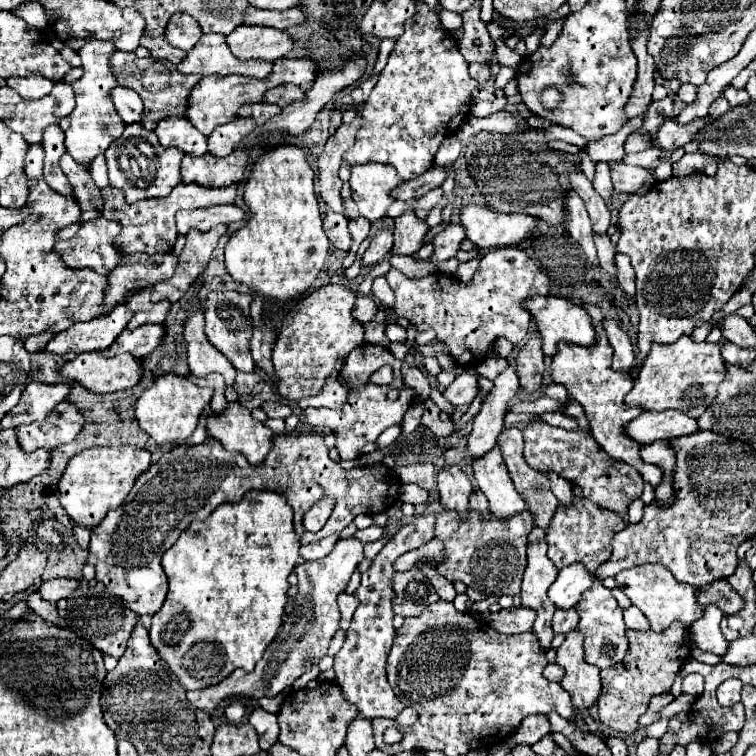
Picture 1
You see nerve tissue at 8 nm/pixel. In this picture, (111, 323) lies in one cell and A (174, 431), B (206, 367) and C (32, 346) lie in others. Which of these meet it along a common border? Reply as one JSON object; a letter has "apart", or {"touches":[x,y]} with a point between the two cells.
{"A":"apart","B":"apart","C":{"touches":[49,342]}}

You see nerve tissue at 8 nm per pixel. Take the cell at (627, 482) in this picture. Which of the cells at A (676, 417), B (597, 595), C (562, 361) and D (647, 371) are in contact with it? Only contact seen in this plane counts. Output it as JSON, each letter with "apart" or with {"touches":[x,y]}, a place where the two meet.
{"A":"apart","B":"apart","C":{"touches":[600,445]},"D":"apart"}

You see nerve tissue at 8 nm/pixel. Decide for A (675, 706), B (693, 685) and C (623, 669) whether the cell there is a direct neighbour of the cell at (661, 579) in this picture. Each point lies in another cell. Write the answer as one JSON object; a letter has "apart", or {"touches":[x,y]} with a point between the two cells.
{"A":"apart","B":"apart","C":{"touches":[669,626]}}

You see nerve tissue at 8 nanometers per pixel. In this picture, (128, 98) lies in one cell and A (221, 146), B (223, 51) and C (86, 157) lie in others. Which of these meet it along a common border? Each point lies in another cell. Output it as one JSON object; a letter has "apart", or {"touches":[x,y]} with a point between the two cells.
{"A":"apart","B":"apart","C":{"touches":[114,105]}}

